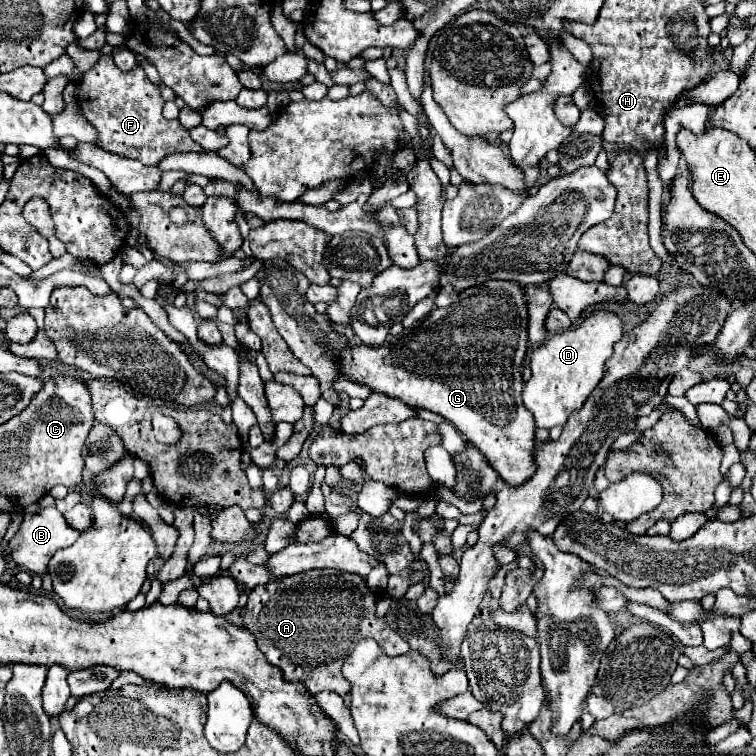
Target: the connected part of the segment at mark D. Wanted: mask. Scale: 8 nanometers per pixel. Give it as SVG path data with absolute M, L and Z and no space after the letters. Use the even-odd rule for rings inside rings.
M610 311L590 313L580 327L570 331L550 335L538 349L532 351L530 369L532 377L524 385L522 399L528 411L536 419L536 427L552 429L554 425L564 425L572 411L578 411L586 397L594 391L604 375L604 363L612 355L612 345L622 339L624 321Z

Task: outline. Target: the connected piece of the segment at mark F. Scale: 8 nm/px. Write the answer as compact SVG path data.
M102 55L98 63L84 73L78 85L78 105L84 117L98 129L98 145L116 155L136 159L144 165L158 165L170 153L204 153L198 143L190 141L190 135L180 121L170 121L162 115L164 99L144 71L136 65L132 71L124 73L114 65L112 55Z

